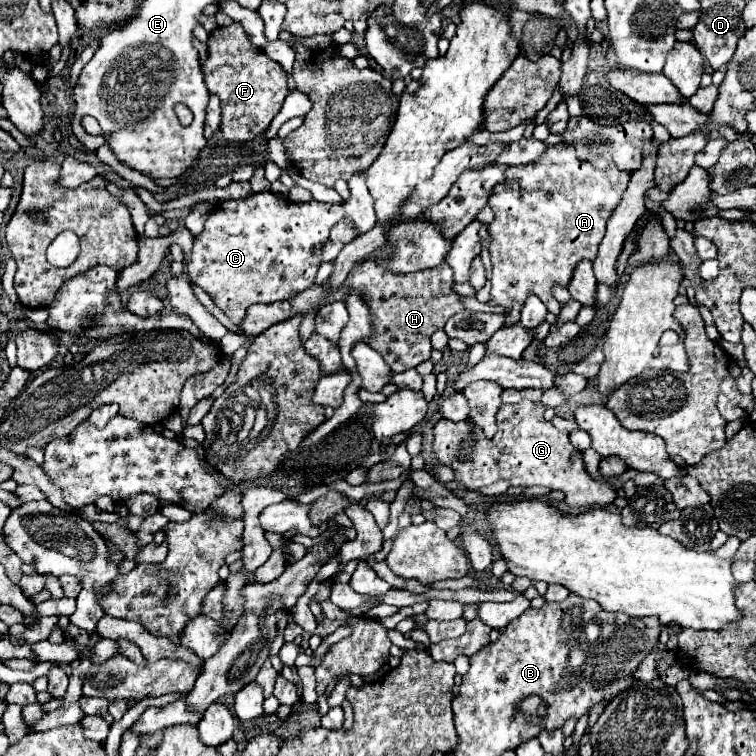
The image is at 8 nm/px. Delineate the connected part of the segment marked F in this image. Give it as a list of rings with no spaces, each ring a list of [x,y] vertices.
[[[239,23],[217,27],[207,41],[209,57],[203,67],[205,83],[211,93],[221,99],[221,131],[227,141],[249,141],[269,127],[279,113],[289,91],[285,69],[269,59],[247,39]]]

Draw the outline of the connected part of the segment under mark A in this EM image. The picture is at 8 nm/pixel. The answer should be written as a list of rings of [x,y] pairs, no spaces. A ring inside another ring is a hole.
[[[557,143],[545,151],[545,155],[533,163],[509,167],[505,181],[493,187],[489,205],[495,219],[489,225],[489,253],[491,253],[491,301],[501,305],[505,311],[513,307],[513,301],[525,303],[527,295],[537,295],[543,303],[553,297],[553,287],[569,287],[571,275],[581,261],[595,261],[599,243],[605,235],[605,223],[611,211],[619,205],[623,191],[627,189],[631,173],[619,171],[617,167],[595,169],[587,161],[579,161],[575,145]]]

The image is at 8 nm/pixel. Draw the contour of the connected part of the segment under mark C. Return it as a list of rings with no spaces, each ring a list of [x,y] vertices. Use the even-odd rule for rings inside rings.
[[[273,191],[253,193],[245,199],[221,201],[205,221],[203,233],[195,237],[191,259],[187,263],[189,279],[197,283],[235,325],[241,325],[249,305],[285,301],[313,285],[315,273],[321,265],[323,245],[329,239],[331,227],[341,219],[343,207],[337,203],[293,203],[283,195],[275,195]]]

